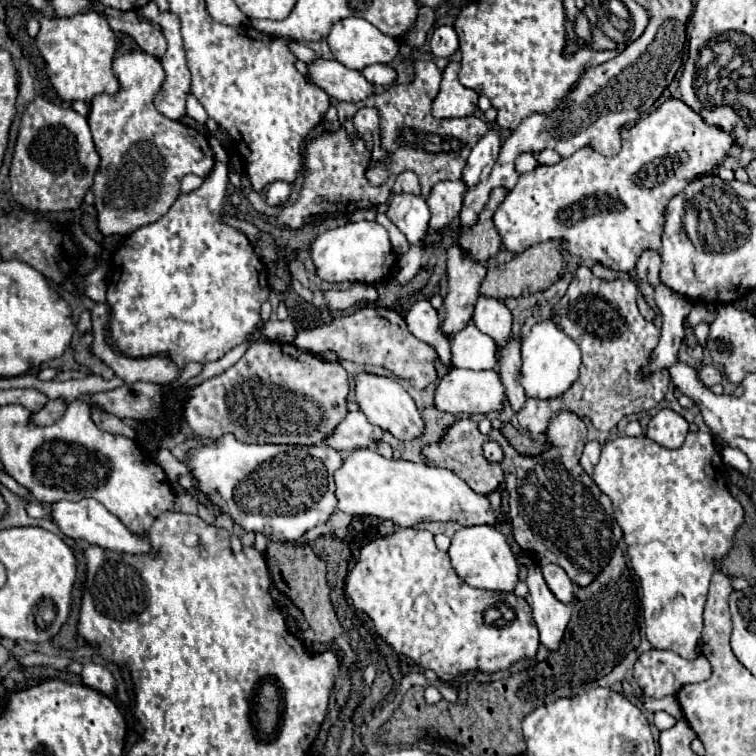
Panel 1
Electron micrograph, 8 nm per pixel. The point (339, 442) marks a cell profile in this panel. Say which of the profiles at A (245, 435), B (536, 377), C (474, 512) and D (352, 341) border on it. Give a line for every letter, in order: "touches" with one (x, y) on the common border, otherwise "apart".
A: touches (335, 427)
B: apart
C: touches (363, 447)
D: apart

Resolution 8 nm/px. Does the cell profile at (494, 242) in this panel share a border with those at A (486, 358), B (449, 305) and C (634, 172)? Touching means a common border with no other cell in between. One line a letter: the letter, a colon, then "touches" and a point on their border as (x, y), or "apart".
A: apart
B: touches (468, 254)
C: touches (494, 222)

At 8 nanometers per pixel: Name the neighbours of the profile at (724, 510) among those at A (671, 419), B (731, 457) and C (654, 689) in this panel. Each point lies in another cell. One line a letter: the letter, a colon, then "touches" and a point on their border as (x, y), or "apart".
A: touches (663, 445)
B: touches (722, 458)
C: touches (676, 653)

